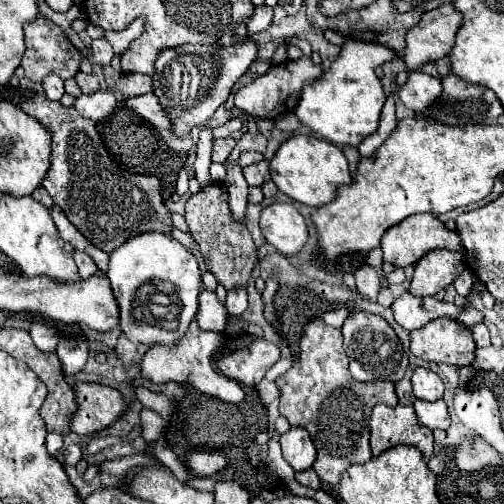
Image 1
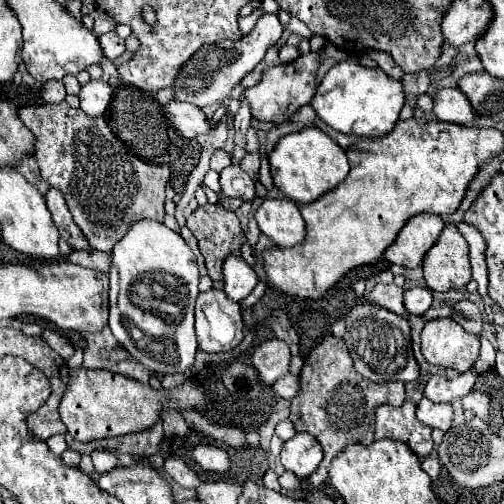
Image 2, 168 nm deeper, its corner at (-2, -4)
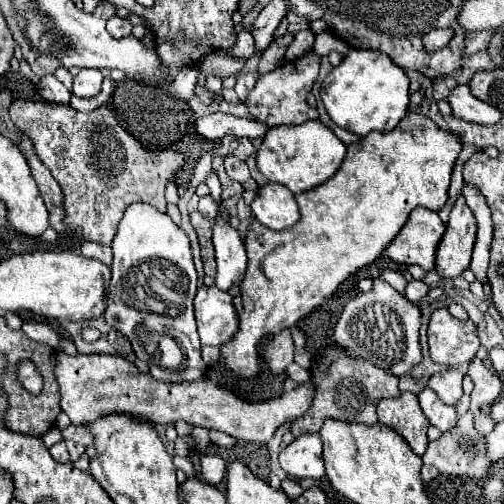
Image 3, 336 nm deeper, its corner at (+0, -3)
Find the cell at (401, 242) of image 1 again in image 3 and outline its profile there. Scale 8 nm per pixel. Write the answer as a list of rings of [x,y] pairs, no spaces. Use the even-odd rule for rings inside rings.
[[[415,208],[385,252],[393,262],[417,264],[429,272],[435,266],[435,250],[443,232],[445,224],[437,212]]]

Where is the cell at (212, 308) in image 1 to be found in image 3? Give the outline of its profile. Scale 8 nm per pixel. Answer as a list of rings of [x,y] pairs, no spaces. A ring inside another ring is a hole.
[[[201,286],[197,290],[195,318],[197,318],[197,330],[199,330],[199,336],[201,336],[201,344],[207,344],[207,346],[221,348],[239,330],[239,314],[233,306],[233,298],[231,298],[229,292],[221,292],[217,286]]]

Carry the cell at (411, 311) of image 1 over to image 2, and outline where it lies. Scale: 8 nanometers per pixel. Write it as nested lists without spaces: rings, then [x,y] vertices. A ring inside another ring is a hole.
[[[415,287],[405,291],[405,307],[413,317],[421,317],[431,307],[431,303],[433,303],[431,291],[425,287]]]

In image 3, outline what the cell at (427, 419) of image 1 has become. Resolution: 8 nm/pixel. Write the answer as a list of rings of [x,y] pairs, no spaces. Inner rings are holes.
[[[425,388],[425,390],[419,394],[419,404],[421,404],[423,414],[425,414],[427,420],[431,422],[431,426],[439,428],[441,432],[447,432],[451,426],[455,426],[455,422],[457,422],[455,406],[443,404],[431,388]]]

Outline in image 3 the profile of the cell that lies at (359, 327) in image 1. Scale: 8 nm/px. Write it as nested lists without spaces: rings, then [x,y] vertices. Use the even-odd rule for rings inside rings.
[[[377,278],[373,280],[373,288],[369,292],[359,294],[343,308],[335,326],[335,342],[347,350],[353,350],[359,358],[369,360],[373,366],[383,368],[387,374],[405,376],[421,362],[419,326],[419,308],[387,282]]]

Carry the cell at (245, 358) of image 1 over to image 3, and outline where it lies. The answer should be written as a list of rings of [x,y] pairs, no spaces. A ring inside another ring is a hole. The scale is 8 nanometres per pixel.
[[[289,330],[279,332],[263,348],[263,362],[273,376],[279,376],[281,372],[285,372],[285,368],[293,362],[293,340],[291,340]]]

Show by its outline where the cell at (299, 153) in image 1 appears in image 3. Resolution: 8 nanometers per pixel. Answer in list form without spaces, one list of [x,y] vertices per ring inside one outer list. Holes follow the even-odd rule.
[[[309,120],[299,126],[271,128],[257,152],[257,166],[267,180],[287,186],[293,194],[301,194],[327,182],[343,164],[345,154],[345,144],[325,124],[319,120]]]

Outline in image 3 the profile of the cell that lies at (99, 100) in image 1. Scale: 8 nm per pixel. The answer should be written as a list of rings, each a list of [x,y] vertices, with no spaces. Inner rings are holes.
[[[83,68],[73,80],[73,94],[79,98],[93,98],[101,92],[103,74],[95,68]]]

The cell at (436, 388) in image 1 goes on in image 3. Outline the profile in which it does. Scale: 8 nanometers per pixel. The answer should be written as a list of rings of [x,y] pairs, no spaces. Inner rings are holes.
[[[445,370],[429,378],[429,388],[433,388],[445,404],[455,404],[463,396],[461,380],[463,380],[461,370]]]

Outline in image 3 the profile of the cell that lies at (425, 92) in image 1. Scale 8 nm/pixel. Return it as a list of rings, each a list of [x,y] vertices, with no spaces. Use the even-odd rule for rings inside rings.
[[[457,86],[449,96],[447,102],[453,110],[455,118],[475,122],[475,124],[495,124],[503,116],[495,106],[489,106],[481,100],[477,100],[469,86]]]

